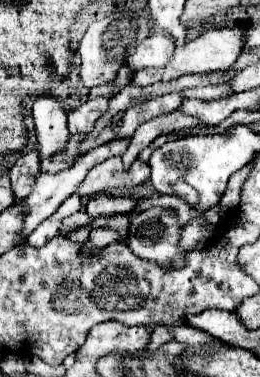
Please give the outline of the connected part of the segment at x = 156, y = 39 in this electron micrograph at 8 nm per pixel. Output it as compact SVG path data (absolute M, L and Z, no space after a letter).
M155 32L135 48L135 52L127 58L127 66L134 72L141 68L166 66L173 56L173 50L175 42L163 32Z

